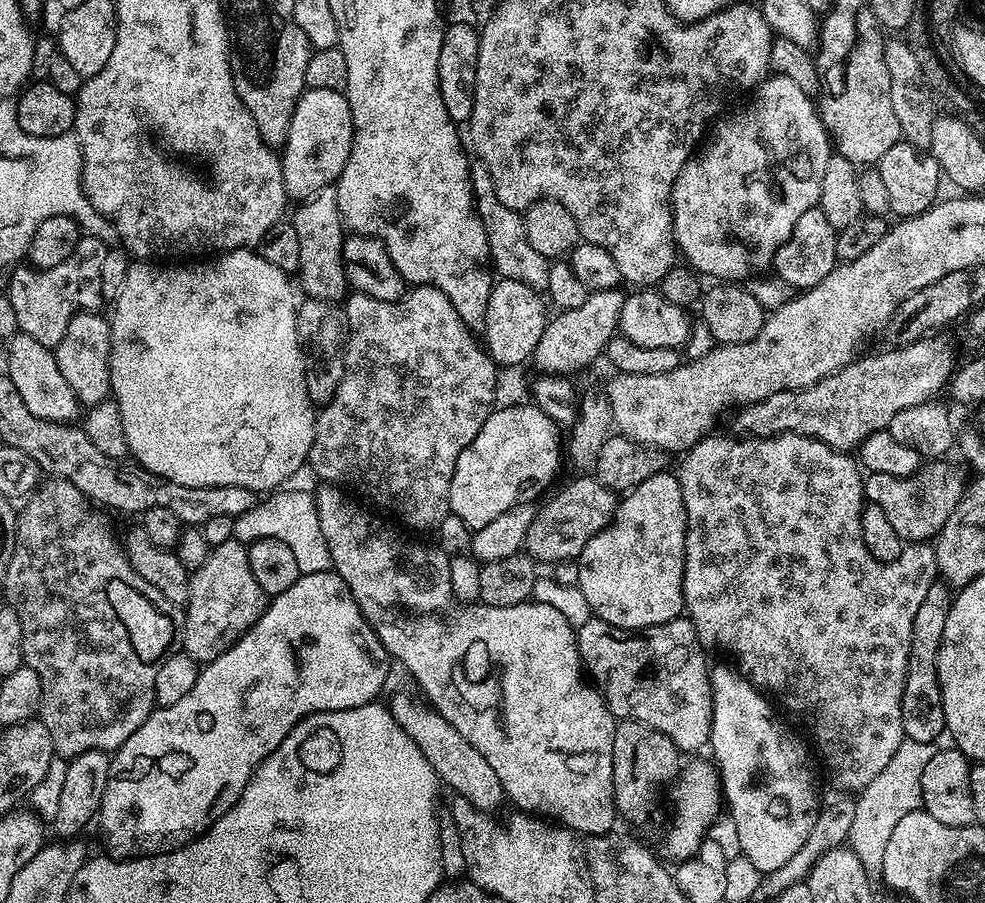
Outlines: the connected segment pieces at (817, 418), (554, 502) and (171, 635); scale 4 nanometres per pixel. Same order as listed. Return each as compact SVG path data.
M928 334L905 343L905 348L892 348L889 352L876 352L873 356L861 355L852 363L830 374L825 380L820 380L814 386L794 390L793 392L779 392L770 394L762 402L743 405L733 422L731 431L746 436L780 436L783 432L793 432L799 436L809 436L815 440L826 442L826 446L837 448L839 452L851 453L859 449L860 443L870 434L887 430L894 414L902 410L910 410L910 406L927 404L939 392L947 389L953 372L958 367L958 360L948 353L948 344L944 340L935 340L935 335Z
M580 474L577 480L572 480L557 496L552 496L544 505L536 508L536 517L534 522L530 522L530 530L524 539L524 548L532 560L541 565L555 566L560 561L575 561L579 557L581 550L598 534L603 528L607 528L616 514L616 505L618 503L617 493L611 492L602 482L598 482L595 475Z
M48 478L37 487L31 496L27 497L26 503L19 509L16 518L16 545L10 566L6 570L6 582L2 585L6 604L17 611L18 619L22 624L22 650L24 651L24 664L38 674L42 682L42 698L40 699L40 711L38 718L50 730L50 738L54 742L56 756L71 758L78 754L86 754L90 750L99 752L115 753L121 748L146 722L146 718L157 707L156 695L154 694L154 678L158 678L158 670L162 670L162 662L167 656L181 651L184 643L184 613L181 605L170 602L162 594L162 590L154 590L146 578L142 578L134 570L134 566L128 560L128 553L124 551L123 543L112 533L108 520L103 516L103 511L94 507L93 501L65 480Z

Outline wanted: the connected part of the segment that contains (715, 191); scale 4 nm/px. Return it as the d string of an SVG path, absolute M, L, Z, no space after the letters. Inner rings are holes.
M772 74L756 85L750 99L752 101L745 108L740 108L737 112L730 113L728 120L720 118L715 121L714 127L710 132L710 139L703 145L703 148L705 147L704 153L702 153L702 148L699 155L691 160L687 160L672 187L672 225L674 226L676 247L679 255L697 273L703 274L705 277L707 277L706 275L717 276L715 279L720 282L744 282L744 279L751 272L760 272L763 268L771 269L773 267L776 251L780 249L782 242L786 242L786 238L790 238L790 230L794 226L794 222L798 222L798 218L802 218L802 214L806 214L806 210L819 205L820 195L822 194L822 177L826 170L826 162L834 155L828 131L824 129L824 124L820 120L817 105L814 103L813 97L802 90L802 86L797 86L796 83L790 82L790 78Z

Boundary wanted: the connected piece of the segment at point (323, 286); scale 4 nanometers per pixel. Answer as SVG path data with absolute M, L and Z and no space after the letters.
M335 187L330 188L323 188L322 190L318 190L318 194L314 194L312 197L309 198L309 200L303 201L299 205L300 208L296 212L296 217L291 217L290 222L294 226L294 230L298 230L298 246L302 249L302 258L300 259L300 271L298 273L298 279L300 279L299 287L302 289L304 287L304 292L308 296L313 296L316 300L340 300L343 301L345 297L349 295L350 287L349 282L347 278L347 270L344 268L344 262L343 262L343 244L344 239L346 237L346 229L340 219L340 211L338 210L338 194L336 193Z

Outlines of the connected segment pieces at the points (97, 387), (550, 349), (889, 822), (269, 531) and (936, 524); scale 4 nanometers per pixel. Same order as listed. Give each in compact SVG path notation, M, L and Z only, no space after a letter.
M79 312L70 318L70 326L66 326L66 334L62 342L54 349L58 370L62 370L62 378L70 382L74 394L81 405L101 404L109 399L112 391L110 382L110 346L112 345L112 326L107 319L103 320L100 312Z
M620 288L589 292L586 302L582 302L578 310L557 311L544 328L531 363L537 364L541 373L565 378L571 377L571 372L580 372L590 367L599 356L601 359L605 355L608 343L617 331L625 297Z
M905 737L898 750L894 752L894 757L890 758L889 765L857 797L853 825L850 826L846 842L850 849L858 854L859 861L862 862L867 877L873 884L883 879L882 857L886 854L892 831L902 818L923 807L921 774L926 770L927 763L937 754L938 748L937 743L917 742Z
M277 491L271 495L266 504L257 503L256 507L246 514L235 517L234 537L247 546L262 538L278 538L278 542L286 542L290 550L294 550L294 558L298 562L298 570L302 574L318 574L332 568L330 546L326 546L326 534L322 534L322 522L318 520L316 497L309 492Z
M932 462L915 476L895 476L868 472L864 482L864 499L869 504L878 506L882 514L890 521L890 526L898 530L905 542L928 542L940 535L946 518L958 506L964 497L966 480L963 480L944 462Z

